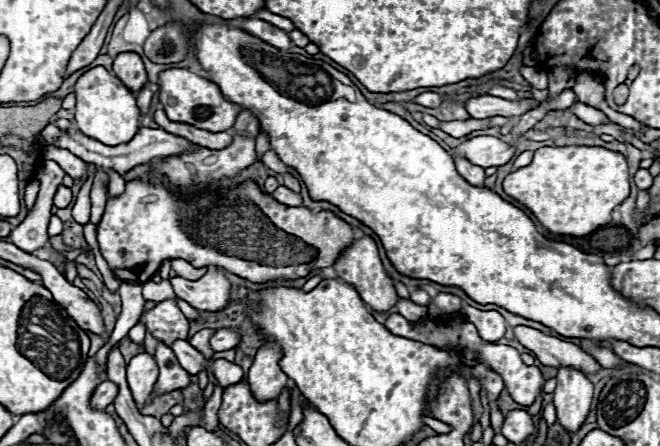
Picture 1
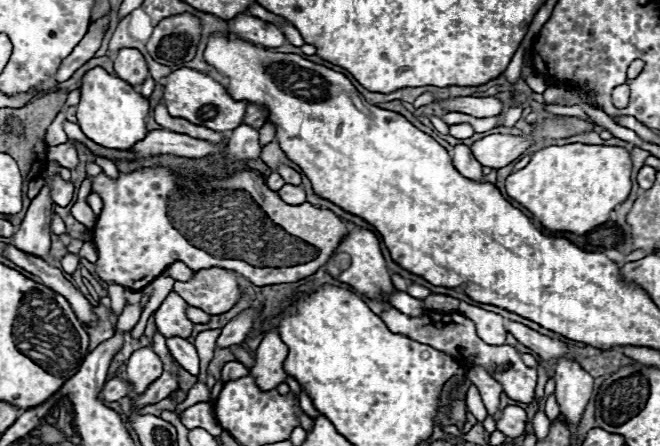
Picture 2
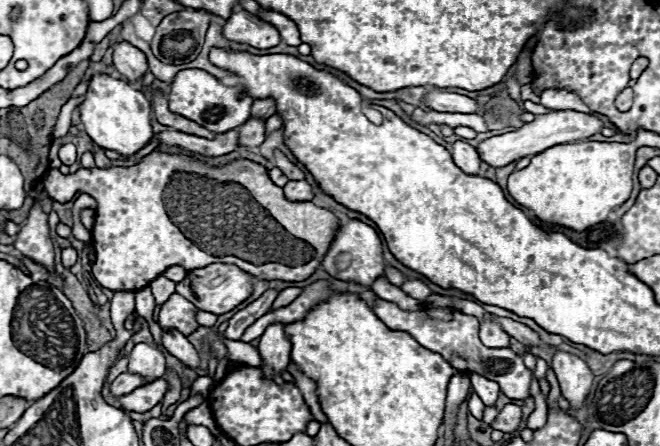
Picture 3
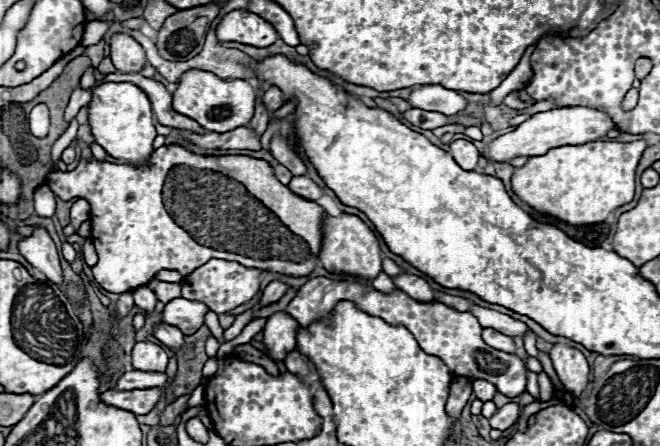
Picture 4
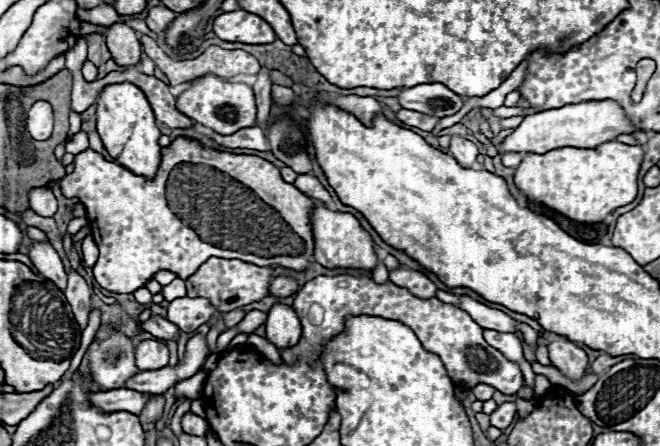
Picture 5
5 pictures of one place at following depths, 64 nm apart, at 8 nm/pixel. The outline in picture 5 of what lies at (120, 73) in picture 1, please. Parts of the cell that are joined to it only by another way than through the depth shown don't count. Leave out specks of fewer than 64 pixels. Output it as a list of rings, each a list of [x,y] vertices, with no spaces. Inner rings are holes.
[[[81,22],[81,37],[93,32],[100,32],[106,38],[106,44],[112,52],[112,58],[120,66],[134,66],[140,62],[140,42],[136,32],[126,22],[114,22],[108,28],[88,22]]]

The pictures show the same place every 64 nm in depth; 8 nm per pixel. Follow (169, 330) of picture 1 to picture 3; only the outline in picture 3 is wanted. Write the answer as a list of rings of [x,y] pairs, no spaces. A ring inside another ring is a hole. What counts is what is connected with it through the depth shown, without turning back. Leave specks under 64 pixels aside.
[[[172,294],[164,304],[162,304],[162,310],[160,310],[160,316],[158,316],[158,324],[164,328],[164,330],[180,330],[184,336],[190,336],[200,324],[196,320],[196,314],[200,310],[184,300],[180,294]]]

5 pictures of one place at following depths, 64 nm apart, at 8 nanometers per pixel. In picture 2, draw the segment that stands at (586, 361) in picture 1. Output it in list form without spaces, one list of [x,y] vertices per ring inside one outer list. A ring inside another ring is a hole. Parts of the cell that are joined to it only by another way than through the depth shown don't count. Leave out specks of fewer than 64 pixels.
[[[506,320],[504,326],[506,326],[506,330],[508,330],[520,344],[524,344],[526,348],[530,348],[530,350],[534,350],[536,354],[540,354],[542,360],[548,360],[548,358],[554,358],[554,360],[556,360],[556,358],[562,358],[562,356],[574,358],[574,356],[570,354],[570,350],[566,348],[566,344],[562,344],[560,340],[552,340],[552,338],[548,338],[548,336],[542,336],[542,334],[538,334],[536,330],[528,328],[528,326],[524,326],[524,324],[512,322],[512,320]]]

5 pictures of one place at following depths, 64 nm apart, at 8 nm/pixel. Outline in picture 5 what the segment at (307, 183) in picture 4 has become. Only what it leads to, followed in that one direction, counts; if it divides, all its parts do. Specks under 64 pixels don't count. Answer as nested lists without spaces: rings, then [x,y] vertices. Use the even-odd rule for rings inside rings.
[[[300,174],[300,176],[296,178],[294,186],[296,186],[300,192],[304,192],[306,196],[314,198],[314,200],[322,200],[322,202],[326,202],[326,204],[332,202],[328,190],[320,184],[320,180],[318,180],[314,174]]]

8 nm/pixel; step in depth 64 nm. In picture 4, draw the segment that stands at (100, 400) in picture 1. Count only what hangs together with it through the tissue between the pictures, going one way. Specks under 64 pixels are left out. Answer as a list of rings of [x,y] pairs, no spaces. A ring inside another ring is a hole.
[[[130,370],[118,378],[118,390],[132,390],[132,388],[164,388],[168,382],[166,372],[136,372]]]

